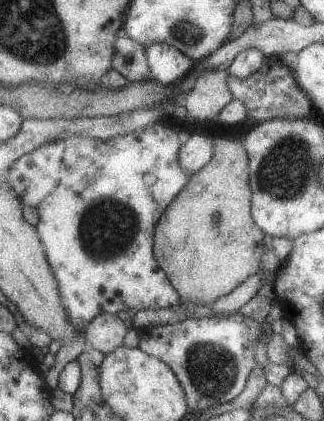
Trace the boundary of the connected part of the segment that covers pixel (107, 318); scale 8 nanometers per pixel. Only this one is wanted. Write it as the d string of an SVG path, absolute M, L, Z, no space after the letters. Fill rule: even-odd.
M101 313L86 326L84 332L87 344L108 355L123 344L123 338L129 329L129 322L119 319L117 314Z

